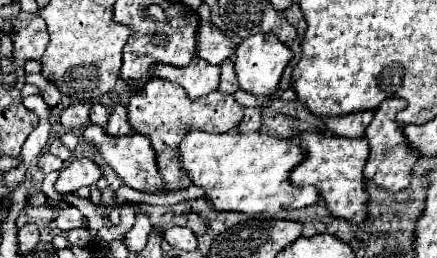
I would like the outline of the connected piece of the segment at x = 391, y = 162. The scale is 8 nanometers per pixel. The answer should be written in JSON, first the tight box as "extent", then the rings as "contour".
{"extent":[363,99,419,193],"contour":[[[385,99],[377,107],[373,121],[365,129],[365,139],[369,141],[369,159],[363,169],[365,181],[373,181],[375,185],[381,185],[381,189],[387,189],[387,193],[399,193],[401,189],[405,189],[409,185],[411,167],[419,159],[419,155],[417,153],[413,155],[413,151],[407,147],[401,127],[395,123],[395,115],[405,107],[407,107],[407,103],[403,99]]]}

